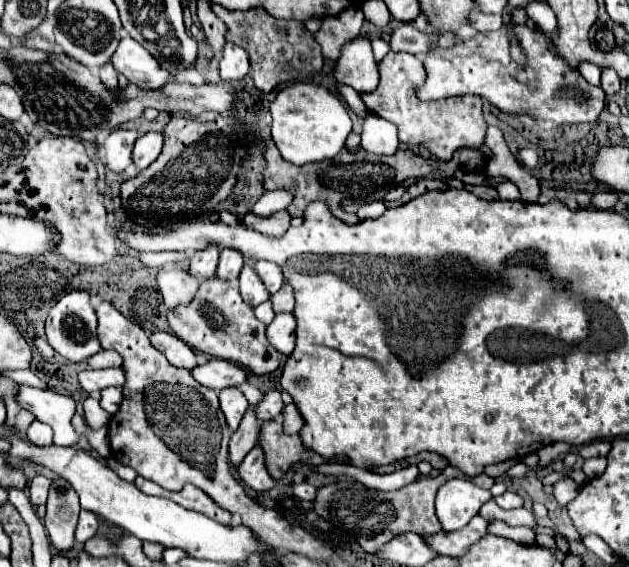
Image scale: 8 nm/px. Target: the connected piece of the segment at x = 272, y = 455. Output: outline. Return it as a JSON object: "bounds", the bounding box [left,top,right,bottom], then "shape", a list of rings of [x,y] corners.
{"bounds":[260,420,348,478],"shape":[[[270,420],[262,424],[260,442],[266,454],[266,466],[272,478],[282,478],[286,470],[296,462],[310,462],[310,464],[346,464],[348,460],[334,458],[332,462],[320,458],[314,450],[308,450],[300,436],[286,436],[282,432],[282,424],[278,420]]]}

